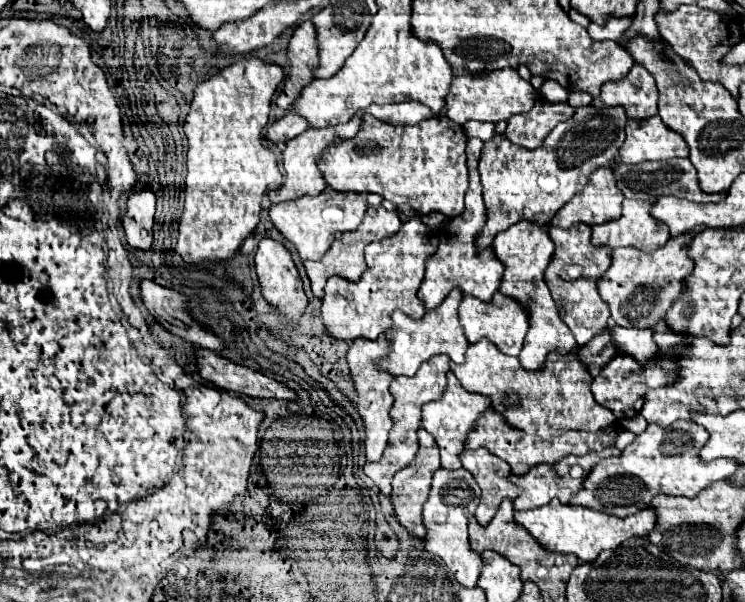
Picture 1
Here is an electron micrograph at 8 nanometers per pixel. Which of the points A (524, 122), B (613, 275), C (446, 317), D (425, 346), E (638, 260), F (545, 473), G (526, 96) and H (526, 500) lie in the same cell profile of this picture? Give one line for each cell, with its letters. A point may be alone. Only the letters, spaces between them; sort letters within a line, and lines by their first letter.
A
B E
C D
F H
G

